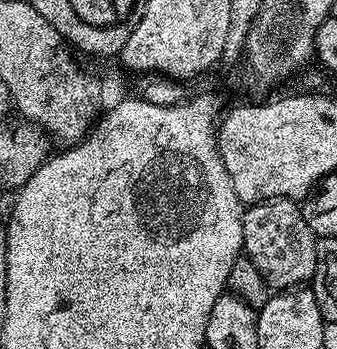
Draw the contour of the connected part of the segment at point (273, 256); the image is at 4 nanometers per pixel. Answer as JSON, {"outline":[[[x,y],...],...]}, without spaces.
{"outline":[[[289,197],[247,206],[242,223],[242,239],[243,256],[248,257],[258,271],[262,271],[262,279],[266,279],[269,290],[287,291],[311,282],[318,238],[306,223],[303,208]]]}

